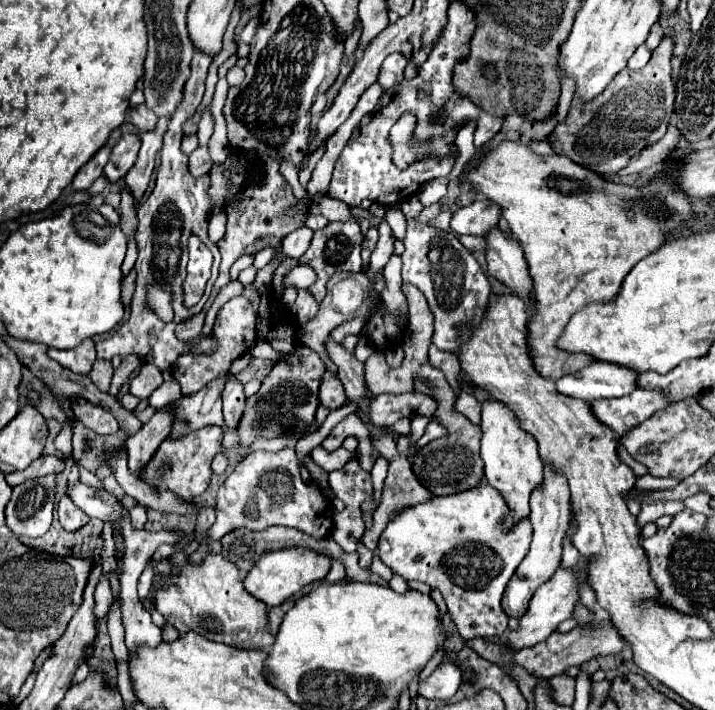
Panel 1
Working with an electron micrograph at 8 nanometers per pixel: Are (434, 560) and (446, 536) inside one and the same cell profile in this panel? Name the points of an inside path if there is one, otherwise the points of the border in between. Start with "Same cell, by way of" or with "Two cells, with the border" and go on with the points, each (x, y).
Same cell, by way of (438, 546)

